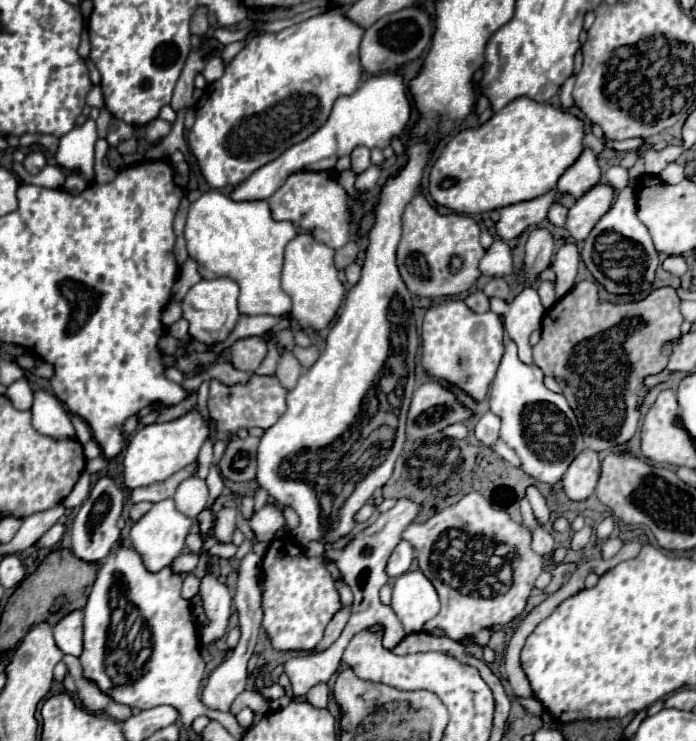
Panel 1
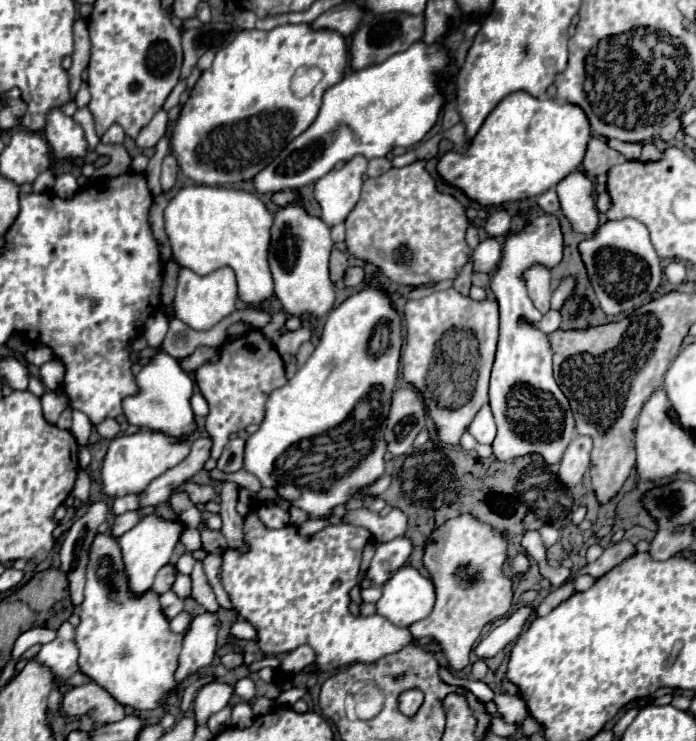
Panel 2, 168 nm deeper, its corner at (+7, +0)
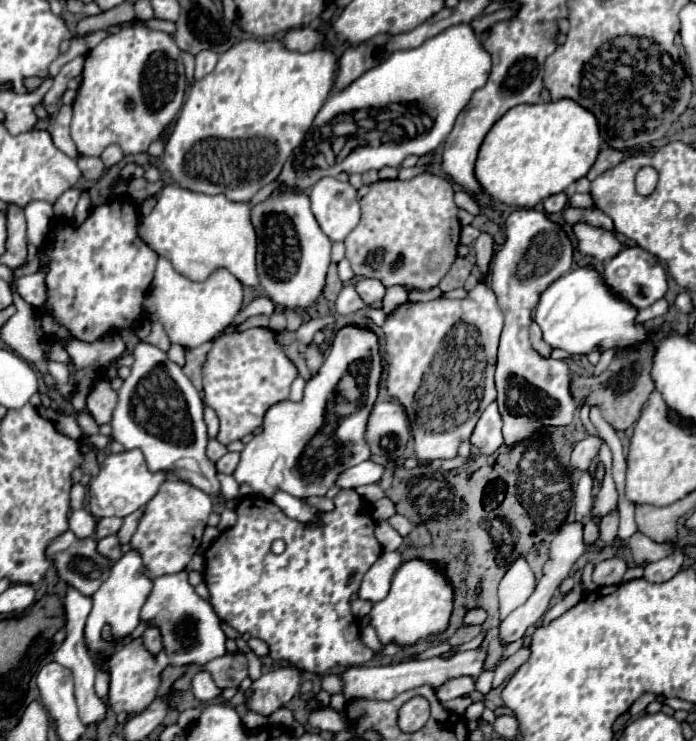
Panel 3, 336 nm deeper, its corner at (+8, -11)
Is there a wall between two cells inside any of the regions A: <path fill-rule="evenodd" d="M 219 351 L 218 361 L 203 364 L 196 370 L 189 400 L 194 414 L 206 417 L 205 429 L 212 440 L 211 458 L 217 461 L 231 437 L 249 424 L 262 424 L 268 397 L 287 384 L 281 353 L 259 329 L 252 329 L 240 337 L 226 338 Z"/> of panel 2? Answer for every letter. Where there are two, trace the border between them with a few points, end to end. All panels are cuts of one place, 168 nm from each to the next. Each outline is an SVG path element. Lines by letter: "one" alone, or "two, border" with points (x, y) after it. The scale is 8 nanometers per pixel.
A: two, border (194, 386), (198, 388), (207, 404), (208, 410), (205, 416)

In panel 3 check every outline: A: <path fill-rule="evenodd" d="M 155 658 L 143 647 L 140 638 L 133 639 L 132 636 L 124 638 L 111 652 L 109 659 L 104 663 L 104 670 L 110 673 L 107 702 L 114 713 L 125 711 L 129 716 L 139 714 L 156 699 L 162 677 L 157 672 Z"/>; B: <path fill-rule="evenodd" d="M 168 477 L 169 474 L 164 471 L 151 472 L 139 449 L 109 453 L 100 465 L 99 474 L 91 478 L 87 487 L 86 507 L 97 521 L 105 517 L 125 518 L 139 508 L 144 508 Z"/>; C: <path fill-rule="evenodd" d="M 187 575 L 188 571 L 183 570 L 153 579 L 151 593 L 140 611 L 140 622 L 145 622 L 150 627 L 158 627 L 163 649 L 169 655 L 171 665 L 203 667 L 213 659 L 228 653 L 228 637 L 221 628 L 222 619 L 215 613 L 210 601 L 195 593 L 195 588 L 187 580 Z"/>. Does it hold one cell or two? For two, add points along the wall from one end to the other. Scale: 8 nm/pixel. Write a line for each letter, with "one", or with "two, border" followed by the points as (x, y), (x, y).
A: one
B: one
C: one

